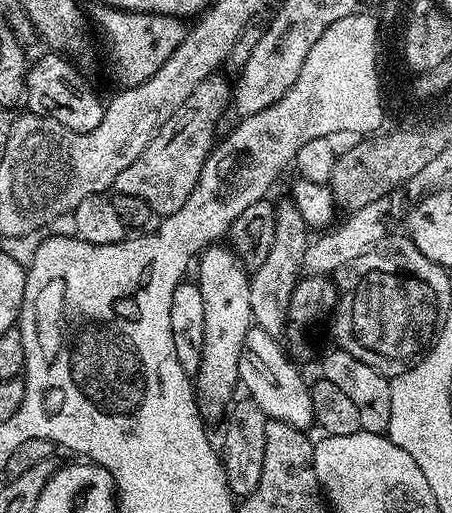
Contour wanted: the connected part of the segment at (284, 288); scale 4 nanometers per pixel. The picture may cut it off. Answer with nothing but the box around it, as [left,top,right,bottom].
[249,198,309,338]

